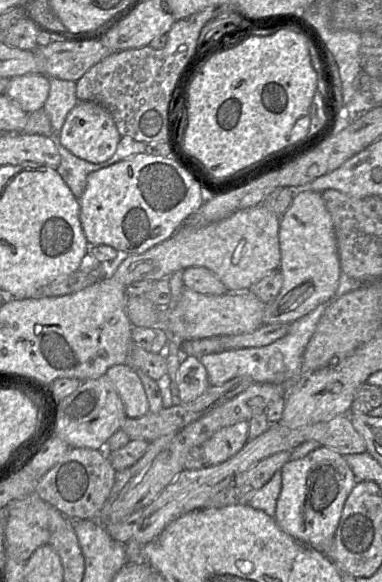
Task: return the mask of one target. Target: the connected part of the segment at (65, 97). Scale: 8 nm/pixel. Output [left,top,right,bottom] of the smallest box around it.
[43,78,77,141]

